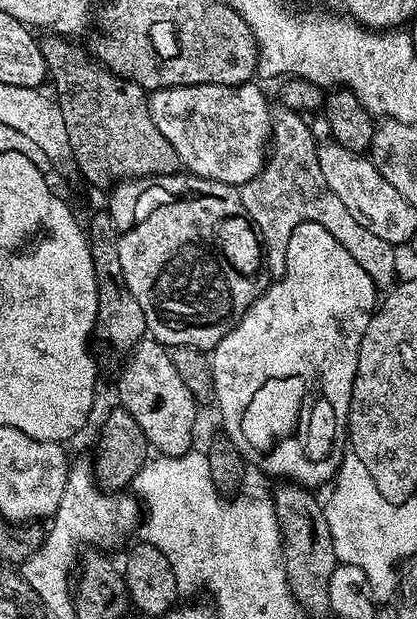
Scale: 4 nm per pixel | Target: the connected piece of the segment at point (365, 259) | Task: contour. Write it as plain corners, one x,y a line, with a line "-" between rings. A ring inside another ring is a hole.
281,107
279,111
272,117
270,151
267,153
264,167
258,175
239,185
238,188
244,213
252,221
262,241
262,252
266,257
267,267
269,264
276,270
283,269
286,246
290,242
290,234
294,234
294,226
298,226
302,222
318,222
318,226
326,226
326,230
330,230
330,234
334,234
334,238
338,238
338,242
342,242
342,246
346,246
350,258
354,258
354,262
358,262
358,266
362,266
362,270
366,270
366,274
370,274
377,289
391,289
396,280
395,256
397,249
390,242
378,238
378,234
374,234
374,230
366,230
366,226
362,226
362,222
358,222
358,218
354,218
354,214
350,214
350,210
346,210
346,206
342,206
342,198
338,198
338,194
334,194
334,190
330,190
330,186
326,186
322,166
318,166
318,143
311,136
309,121
301,113
292,112
289,108

